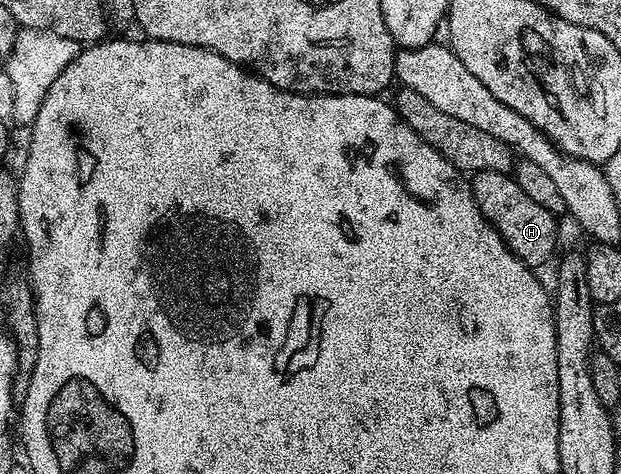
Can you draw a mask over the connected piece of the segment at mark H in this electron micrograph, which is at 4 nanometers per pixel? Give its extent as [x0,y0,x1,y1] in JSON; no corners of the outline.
[471,172,557,269]

